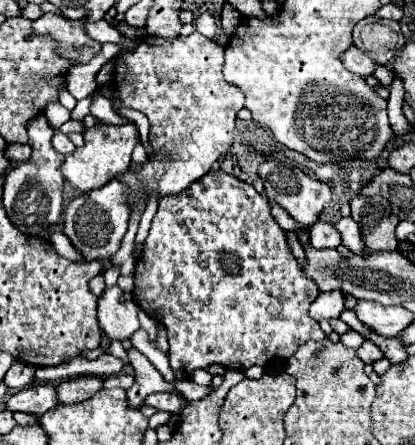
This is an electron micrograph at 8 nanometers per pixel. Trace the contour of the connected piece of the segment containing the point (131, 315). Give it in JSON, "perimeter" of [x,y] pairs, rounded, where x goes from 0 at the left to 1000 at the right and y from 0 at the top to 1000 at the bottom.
{"perimeter":[[[275,640],[246,658],[236,672],[234,719],[241,737],[267,766],[294,769],[313,760],[325,737],[337,737],[333,699],[337,688],[318,676],[299,654]]]}

